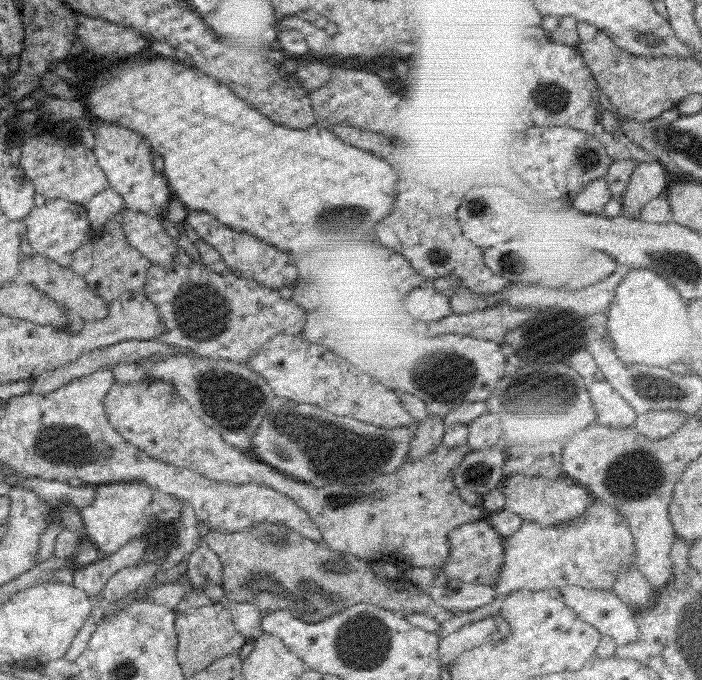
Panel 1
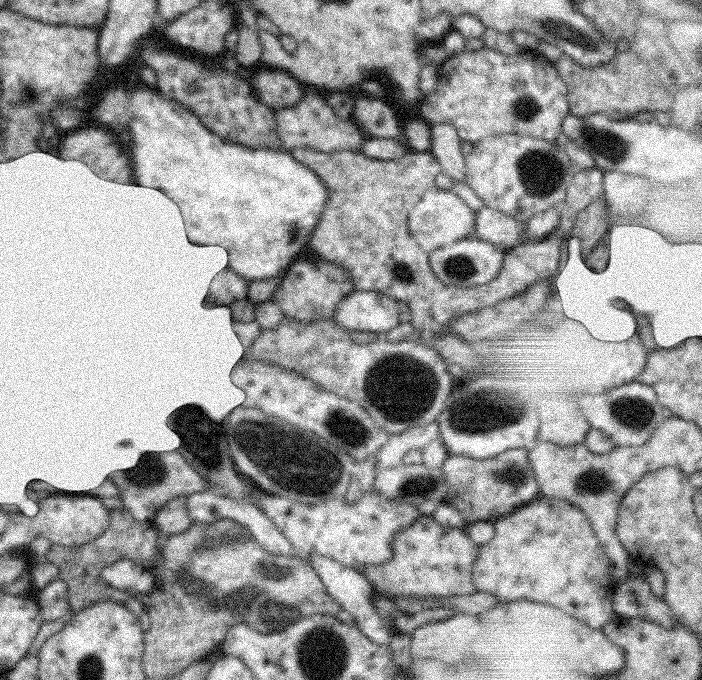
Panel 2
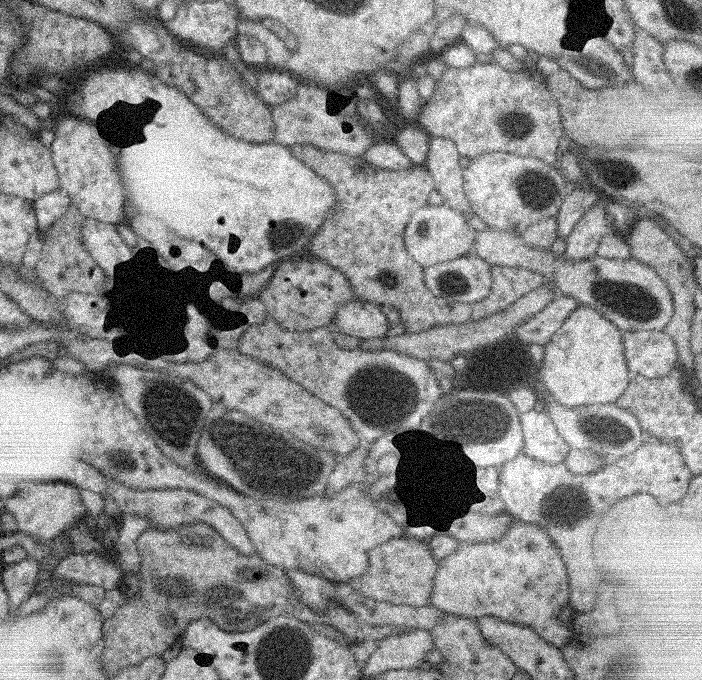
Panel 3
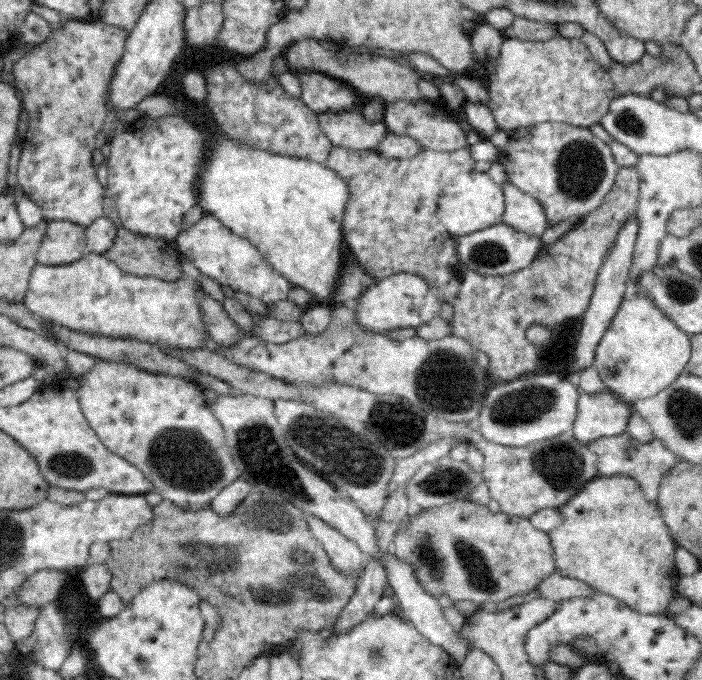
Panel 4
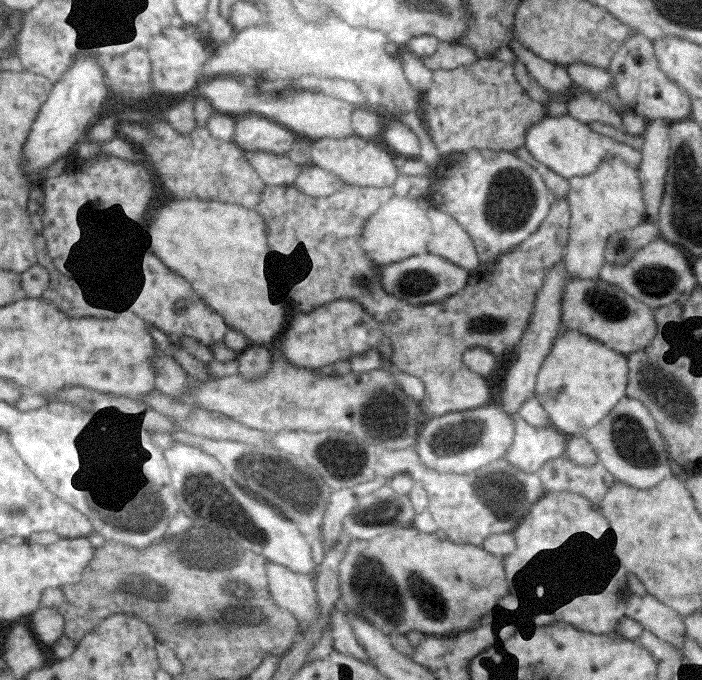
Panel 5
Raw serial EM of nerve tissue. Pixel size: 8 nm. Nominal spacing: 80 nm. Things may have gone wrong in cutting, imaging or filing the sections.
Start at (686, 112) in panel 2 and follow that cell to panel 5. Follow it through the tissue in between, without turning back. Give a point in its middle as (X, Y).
(656, 138)

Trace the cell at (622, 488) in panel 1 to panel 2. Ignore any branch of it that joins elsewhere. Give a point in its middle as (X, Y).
(596, 483)

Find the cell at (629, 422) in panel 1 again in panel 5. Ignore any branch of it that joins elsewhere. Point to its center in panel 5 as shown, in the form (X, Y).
(532, 448)

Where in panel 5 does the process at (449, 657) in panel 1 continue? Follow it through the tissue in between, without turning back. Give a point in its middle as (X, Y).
(447, 657)

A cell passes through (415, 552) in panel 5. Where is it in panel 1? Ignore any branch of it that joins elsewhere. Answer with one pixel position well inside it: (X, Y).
(477, 549)

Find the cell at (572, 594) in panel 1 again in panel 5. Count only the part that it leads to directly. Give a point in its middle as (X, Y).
(616, 676)

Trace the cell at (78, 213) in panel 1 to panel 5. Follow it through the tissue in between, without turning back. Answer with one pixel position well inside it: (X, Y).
(1, 288)

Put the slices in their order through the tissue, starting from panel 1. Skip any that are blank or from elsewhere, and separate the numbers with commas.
1, 3, 2, 4, 5

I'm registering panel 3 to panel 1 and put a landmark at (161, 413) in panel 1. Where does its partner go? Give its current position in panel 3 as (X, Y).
(98, 414)

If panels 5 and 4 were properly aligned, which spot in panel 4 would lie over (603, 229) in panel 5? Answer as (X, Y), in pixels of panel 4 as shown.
(669, 207)

